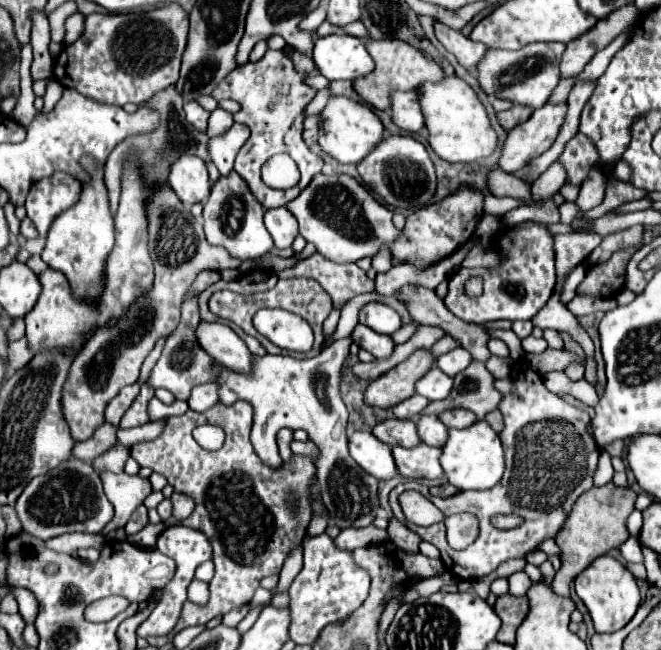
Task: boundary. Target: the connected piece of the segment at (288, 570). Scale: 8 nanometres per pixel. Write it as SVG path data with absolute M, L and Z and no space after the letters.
M298 545L296 549L292 549L292 553L288 555L288 559L284 561L284 567L280 571L280 583L272 591L272 595L278 593L278 591L286 591L290 587L290 583L294 581L294 577L300 573L300 569L302 569L302 545Z

